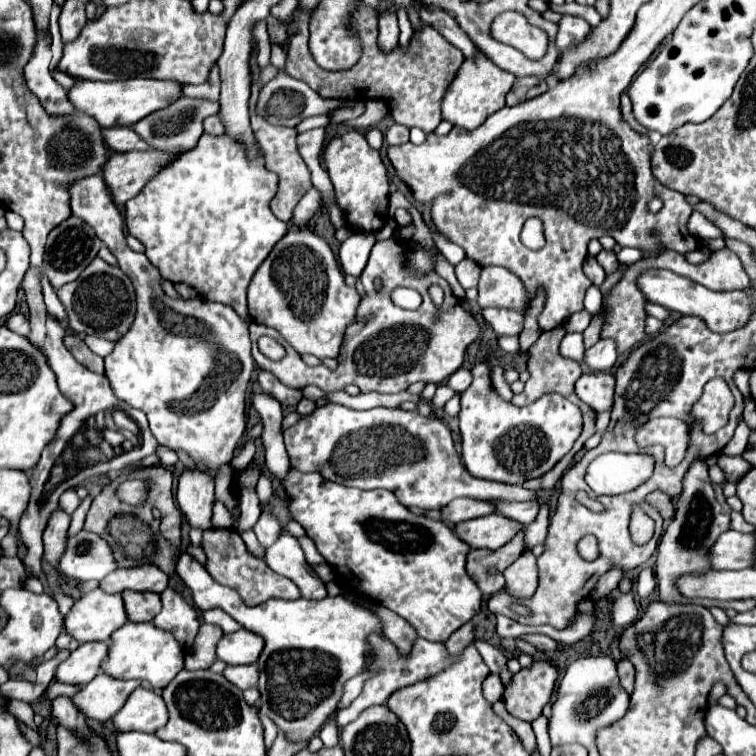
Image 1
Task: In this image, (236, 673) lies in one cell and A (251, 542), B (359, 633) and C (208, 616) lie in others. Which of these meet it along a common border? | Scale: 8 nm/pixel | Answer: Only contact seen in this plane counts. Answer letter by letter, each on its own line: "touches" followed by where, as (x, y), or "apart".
A: apart
B: touches (259, 674)
C: apart

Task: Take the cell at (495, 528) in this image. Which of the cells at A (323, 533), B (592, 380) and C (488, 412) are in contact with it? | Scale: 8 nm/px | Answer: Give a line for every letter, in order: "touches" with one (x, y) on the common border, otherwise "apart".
A: touches (461, 537)
B: apart
C: apart

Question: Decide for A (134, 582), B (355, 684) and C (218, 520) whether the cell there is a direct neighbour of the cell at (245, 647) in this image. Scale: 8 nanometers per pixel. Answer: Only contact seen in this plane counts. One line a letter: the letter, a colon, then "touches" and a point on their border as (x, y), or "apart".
A: apart
B: apart
C: apart

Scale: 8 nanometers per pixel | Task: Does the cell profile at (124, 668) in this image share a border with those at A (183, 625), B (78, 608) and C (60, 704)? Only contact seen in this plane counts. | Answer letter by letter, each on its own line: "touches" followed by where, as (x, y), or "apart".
A: touches (170, 633)
B: touches (117, 629)
C: apart

